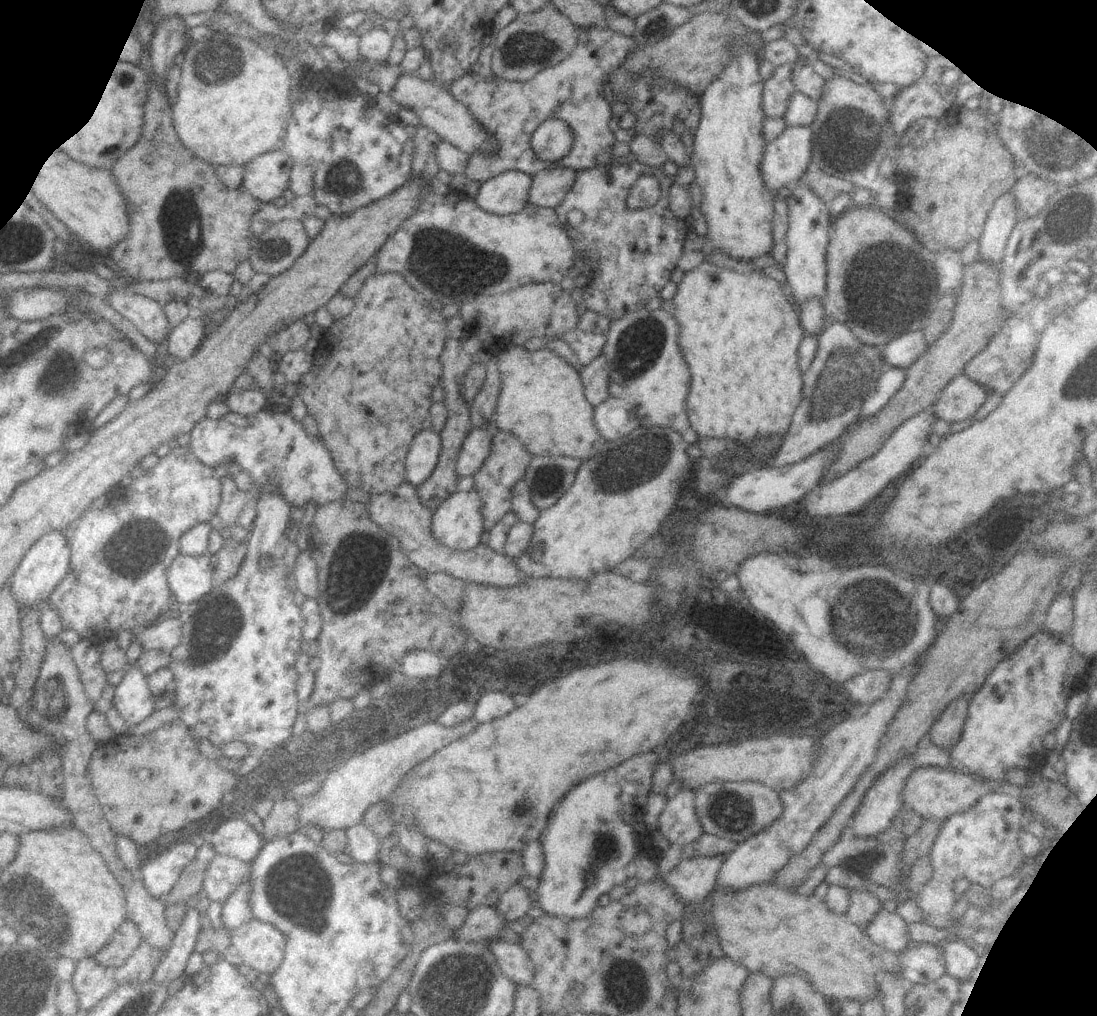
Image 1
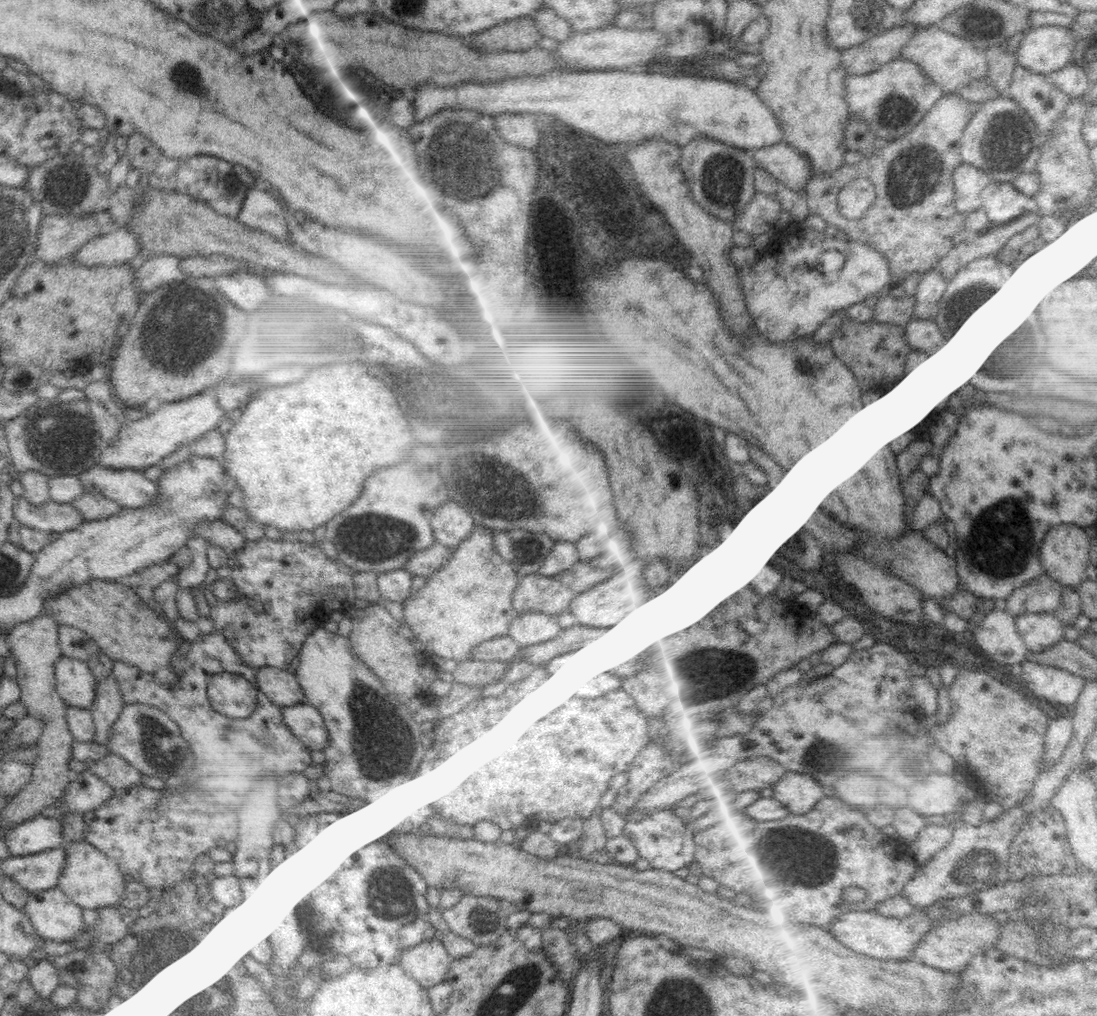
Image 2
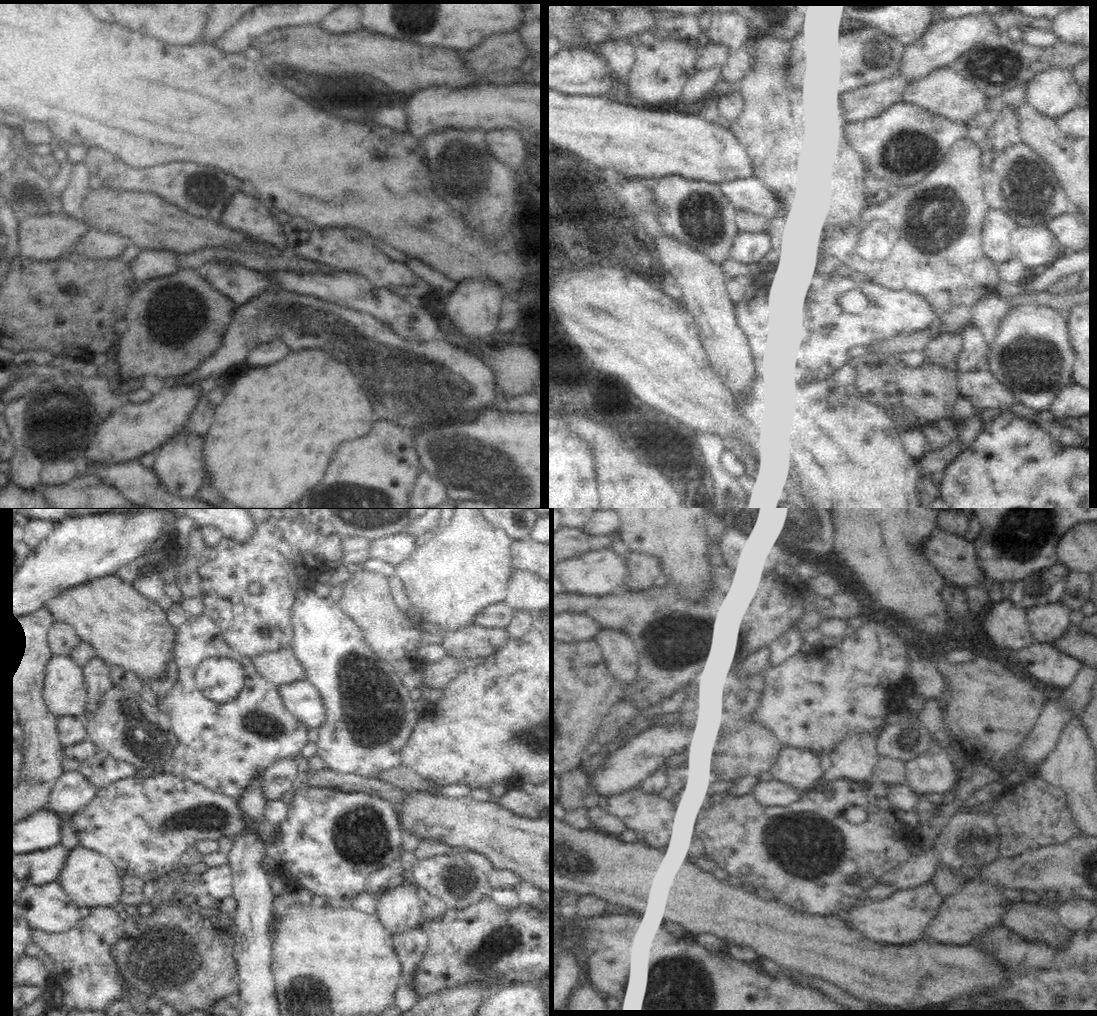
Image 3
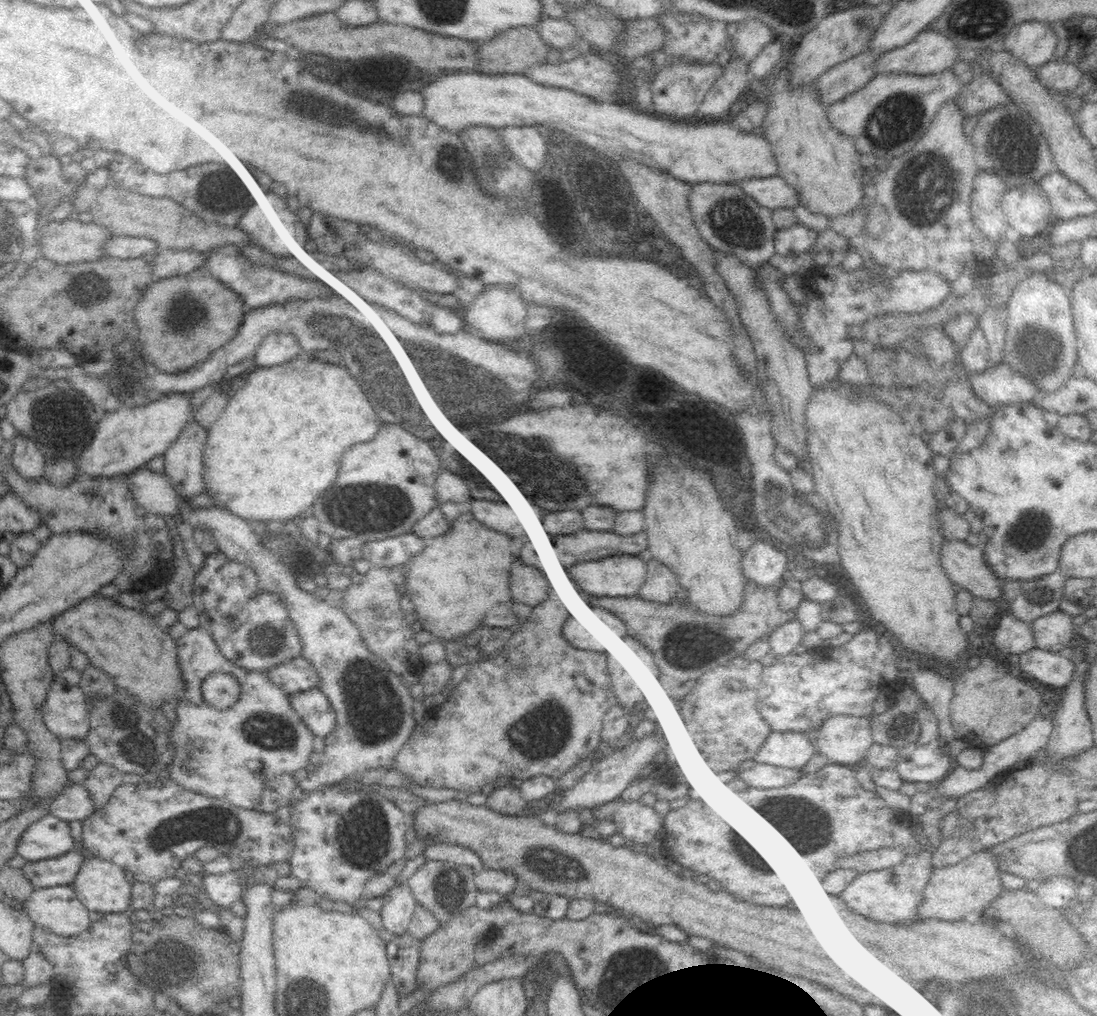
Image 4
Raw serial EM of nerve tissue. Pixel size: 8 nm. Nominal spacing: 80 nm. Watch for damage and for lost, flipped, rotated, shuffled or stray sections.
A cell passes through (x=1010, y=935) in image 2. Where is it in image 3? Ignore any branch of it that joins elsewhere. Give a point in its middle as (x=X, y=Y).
(x=1033, y=922)

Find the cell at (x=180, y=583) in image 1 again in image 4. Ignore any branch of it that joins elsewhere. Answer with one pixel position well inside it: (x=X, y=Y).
(x=791, y=750)

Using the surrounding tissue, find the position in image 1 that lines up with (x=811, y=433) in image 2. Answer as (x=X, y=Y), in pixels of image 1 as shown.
(x=456, y=784)

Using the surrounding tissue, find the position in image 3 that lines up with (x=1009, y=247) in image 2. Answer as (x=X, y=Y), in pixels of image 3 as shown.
(x=1050, y=295)

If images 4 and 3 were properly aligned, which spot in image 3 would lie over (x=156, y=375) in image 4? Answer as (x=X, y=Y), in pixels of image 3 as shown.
(x=153, y=375)

